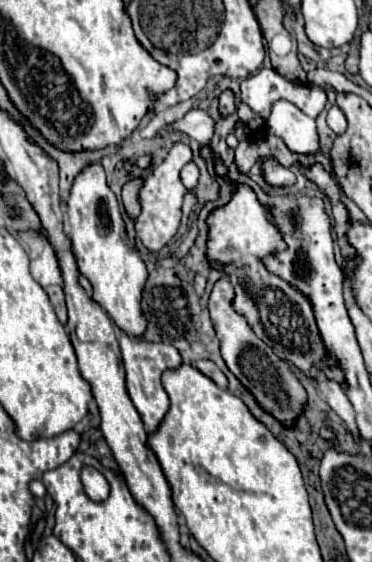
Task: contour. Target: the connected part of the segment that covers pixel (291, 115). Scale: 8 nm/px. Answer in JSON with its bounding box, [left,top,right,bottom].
[266,101,320,153]

